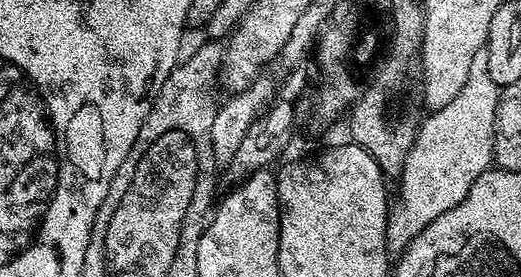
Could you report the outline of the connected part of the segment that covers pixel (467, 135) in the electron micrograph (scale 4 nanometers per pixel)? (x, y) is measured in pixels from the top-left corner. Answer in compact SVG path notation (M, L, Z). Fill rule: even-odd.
M486 51L474 54L470 74L446 106L429 111L424 124L419 125L416 141L406 156L398 177L400 197L391 201L386 222L386 246L389 257L399 258L403 252L446 210L454 210L470 186L494 164L494 138L496 137L496 111L500 101L501 85L490 78Z

